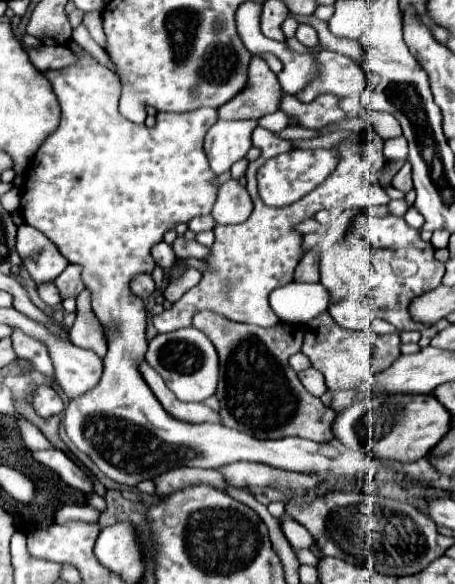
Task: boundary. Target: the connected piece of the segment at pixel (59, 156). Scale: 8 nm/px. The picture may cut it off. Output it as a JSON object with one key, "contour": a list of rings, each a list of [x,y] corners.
{"contour":[[[91,54],[77,56],[77,64],[69,68],[47,70],[43,74],[51,82],[59,100],[61,120],[59,128],[49,134],[49,138],[45,138],[25,172],[27,182],[21,192],[21,214],[25,222],[41,230],[71,264],[83,266],[83,282],[91,290],[93,312],[103,326],[109,326],[109,352],[103,358],[105,368],[101,382],[85,396],[71,400],[65,410],[63,424],[71,442],[81,452],[85,452],[107,478],[127,486],[137,486],[141,480],[149,480],[179,466],[219,468],[241,460],[261,462],[291,472],[313,472],[321,476],[321,482],[337,478],[365,480],[371,466],[379,466],[379,462],[373,462],[363,452],[345,448],[339,440],[325,444],[317,444],[305,438],[259,440],[221,424],[191,424],[171,418],[157,402],[155,394],[145,386],[145,380],[135,366],[135,360],[145,360],[147,310],[143,302],[131,294],[129,282],[131,276],[153,270],[155,262],[149,250],[153,244],[163,240],[167,230],[175,228],[179,222],[189,222],[195,216],[211,212],[217,198],[217,188],[211,184],[215,174],[209,168],[209,160],[203,150],[203,138],[207,130],[217,122],[217,110],[199,108],[185,114],[159,112],[155,128],[147,128],[143,124],[127,122],[119,114],[119,78],[109,68],[101,66]]]}

